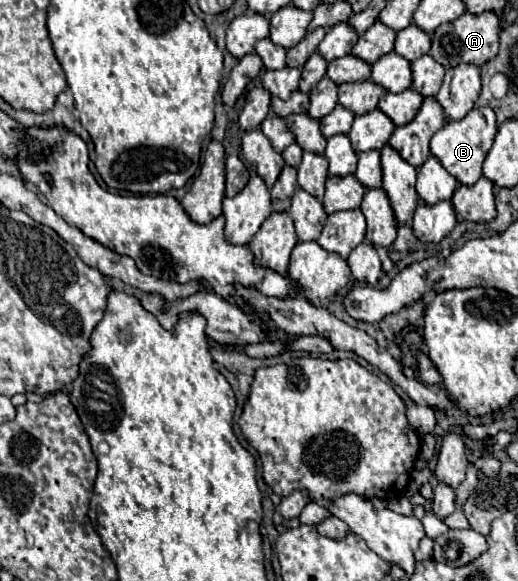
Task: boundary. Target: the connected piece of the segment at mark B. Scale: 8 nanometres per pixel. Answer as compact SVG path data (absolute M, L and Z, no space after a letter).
M472 108L462 120L446 122L430 140L430 152L442 162L442 166L460 182L460 184L474 184L482 176L482 164L492 148L496 136L496 114L492 108Z

